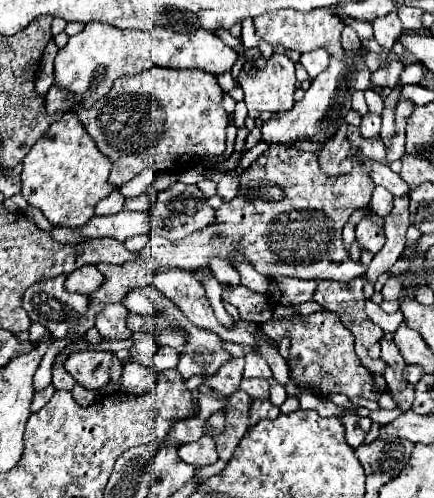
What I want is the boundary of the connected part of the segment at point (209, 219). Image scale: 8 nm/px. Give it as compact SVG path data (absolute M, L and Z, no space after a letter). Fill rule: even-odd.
M175 183L169 189L161 191L155 207L149 209L149 215L151 215L153 233L167 237L167 239L173 239L173 241L183 239L199 229L205 229L205 227L217 223L215 209L209 207L209 201L203 195L203 191L197 185L185 185L185 183Z

